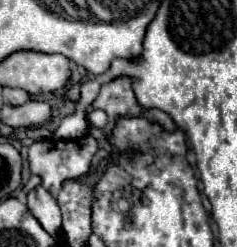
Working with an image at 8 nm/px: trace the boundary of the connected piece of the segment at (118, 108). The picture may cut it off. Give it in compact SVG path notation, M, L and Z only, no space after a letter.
M117 78L109 84L103 84L95 102L93 102L93 106L101 108L109 116L109 122L103 128L105 138L109 138L113 134L115 122L119 118L149 118L149 122L159 124L165 132L173 132L173 128L175 128L173 120L165 112L139 108L129 78Z

